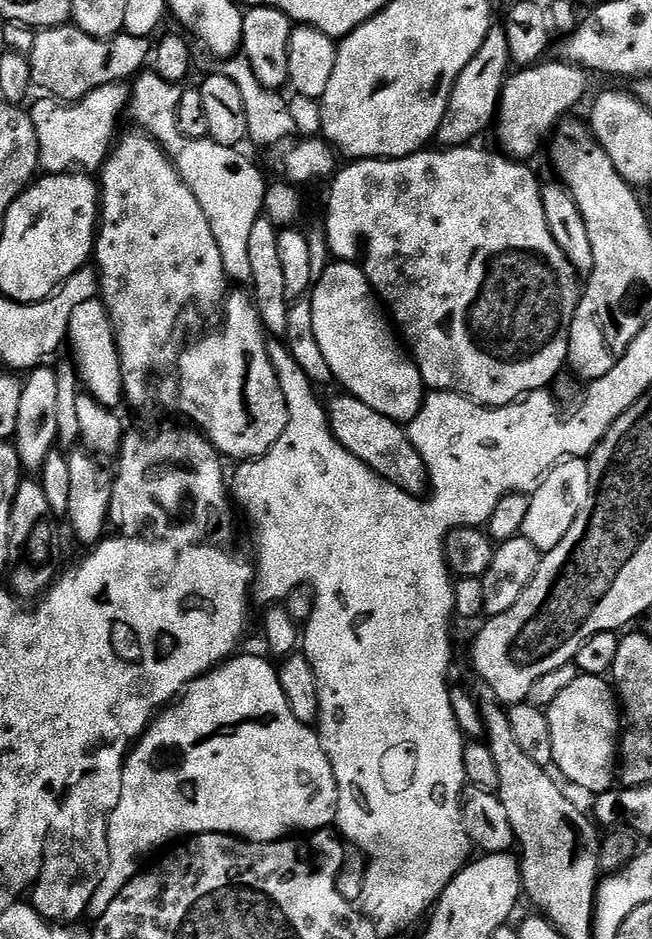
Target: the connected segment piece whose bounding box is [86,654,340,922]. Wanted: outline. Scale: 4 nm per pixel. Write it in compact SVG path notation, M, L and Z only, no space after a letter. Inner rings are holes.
M233 655L224 661L218 668L212 669L206 675L200 676L193 684L189 684L178 699L169 704L157 715L156 719L148 725L144 735L135 741L136 748L131 753L127 753L124 762L124 773L122 774L122 796L118 801L117 809L112 814L109 826L109 853L110 866L103 875L101 884L94 894L91 895L90 904L86 913L89 921L95 922L106 914L110 902L118 898L120 891L131 882L135 876L140 875L142 865L140 859L151 854L155 848L160 848L163 844L171 842L175 836L191 838L200 836L204 832L224 832L228 836L239 836L240 839L249 841L253 844L274 844L278 840L291 837L293 834L315 834L321 830L331 829L332 823L336 820L336 812L340 808L340 795L338 786L334 778L334 770L330 766L330 758L326 758L326 750L322 750L317 729L315 727L298 722L294 718L292 704L286 698L286 694L280 685L280 673L277 665L271 659L260 656L240 656Z

